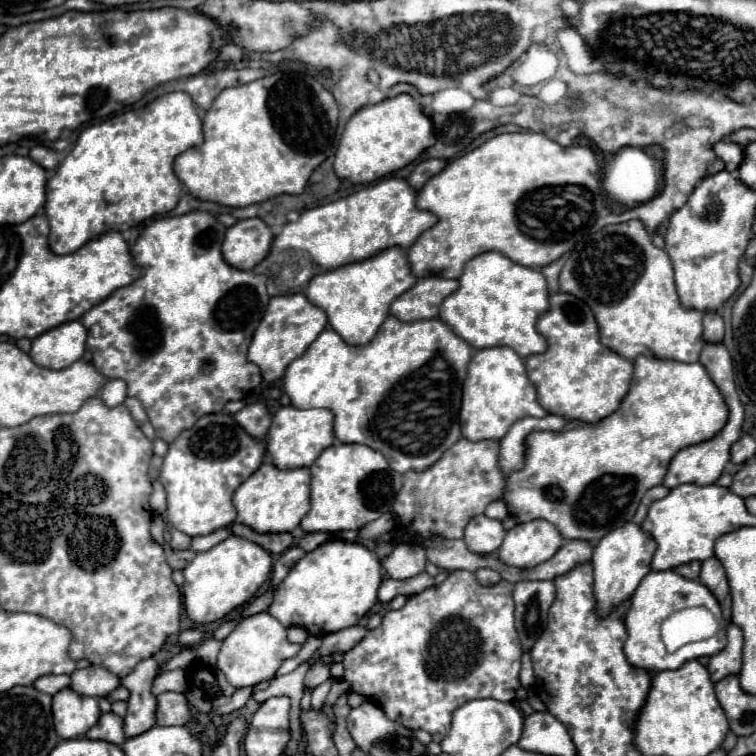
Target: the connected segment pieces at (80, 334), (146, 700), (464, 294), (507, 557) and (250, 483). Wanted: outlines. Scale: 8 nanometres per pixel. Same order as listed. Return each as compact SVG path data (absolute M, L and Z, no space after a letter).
M70 321L42 333L32 341L30 357L36 365L46 369L66 369L82 359L88 331L80 321Z
M154 659L140 661L136 669L122 679L122 685L130 691L128 713L124 717L124 735L136 737L154 727L154 709L156 697L150 693L152 681L156 677L158 663Z
M482 253L464 265L464 273L458 279L460 287L444 299L440 305L440 319L472 347L508 345L516 349L520 357L546 351L544 337L536 331L536 319L548 311L548 287L544 275L538 269L522 267L504 257L502 253Z
M530 521L506 531L504 543L498 549L498 559L518 569L536 567L562 547L562 537L548 521Z
M262 463L260 469L250 475L236 491L234 491L234 507L236 519L234 523L242 523L256 533L288 533L300 525L300 519L310 509L310 485L308 485L308 469L292 469L280 471L270 463Z

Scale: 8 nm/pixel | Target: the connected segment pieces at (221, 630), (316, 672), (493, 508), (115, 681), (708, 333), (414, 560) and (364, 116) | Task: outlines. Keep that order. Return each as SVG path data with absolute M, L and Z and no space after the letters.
M230 617L230 619L226 619L226 621L220 623L220 627L214 631L214 637L222 637L222 639L224 639L242 619L244 619L244 617L238 617L238 619L232 619L232 617Z
M314 663L308 673L306 673L306 679L304 679L304 689L306 691L314 691L320 683L324 683L326 679L330 677L330 669L328 669L328 663Z
M494 501L492 505L488 505L488 509L486 509L486 515L488 515L490 519L498 519L498 521L502 521L502 519L508 515L504 501Z
M90 665L86 669L76 669L70 675L70 689L78 695L88 697L104 697L112 693L120 685L120 677L114 673L108 673L106 669L100 669L98 665Z
M704 313L704 341L722 343L724 339L724 321L718 313Z
M400 543L380 563L392 579L410 579L410 577L424 573L428 557L426 557L426 551L422 545Z
M410 95L390 97L378 105L362 107L350 117L336 151L334 171L340 179L356 185L374 183L410 165L432 145L432 121L422 113L420 105Z

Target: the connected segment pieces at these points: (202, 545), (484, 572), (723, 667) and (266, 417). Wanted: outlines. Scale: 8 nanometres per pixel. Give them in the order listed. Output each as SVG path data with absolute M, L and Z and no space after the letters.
M222 527L222 529L218 529L218 531L214 531L214 533L194 537L190 549L192 549L192 551L208 551L208 549L212 549L214 545L218 545L220 541L228 539L228 537L230 537L230 531L228 531L226 527Z
M478 569L474 575L476 575L478 583L484 585L484 587L488 587L488 585L496 585L496 583L500 581L500 573L496 573L494 569Z
M730 623L728 625L728 645L720 653L712 655L710 663L708 663L712 683L718 683L720 679L724 679L728 675L738 675L740 673L742 647L744 647L742 631L734 623Z
M252 403L246 405L242 411L238 411L234 415L234 419L238 421L238 425L254 439L264 439L268 425L270 425L270 413L264 407L264 403Z

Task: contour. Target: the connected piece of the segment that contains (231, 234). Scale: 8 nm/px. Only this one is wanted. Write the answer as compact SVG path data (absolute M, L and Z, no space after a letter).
M244 219L226 229L222 257L228 265L252 271L272 245L272 231L262 219Z

